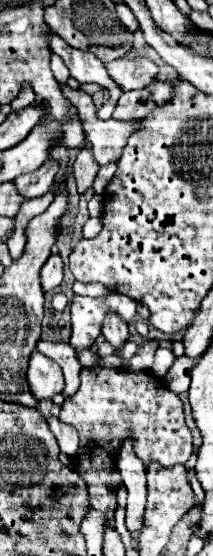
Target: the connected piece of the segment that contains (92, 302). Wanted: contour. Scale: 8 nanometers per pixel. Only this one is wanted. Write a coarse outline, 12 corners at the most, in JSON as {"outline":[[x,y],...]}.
{"outline":[[110,292],[102,298],[74,294],[70,344],[92,346],[110,314],[136,318],[136,302]]}

